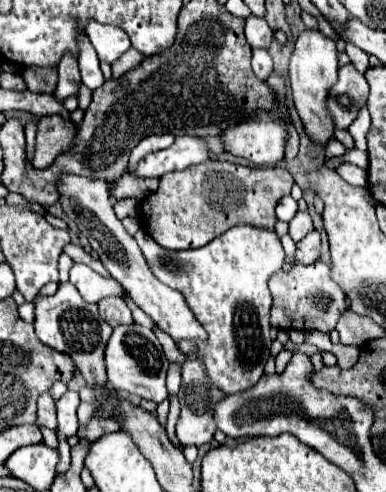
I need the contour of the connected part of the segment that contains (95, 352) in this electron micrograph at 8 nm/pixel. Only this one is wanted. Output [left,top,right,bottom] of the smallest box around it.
[33,282,113,394]

